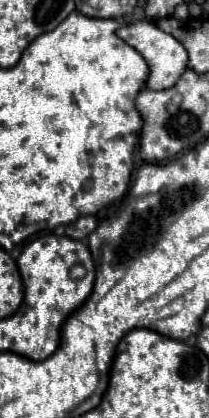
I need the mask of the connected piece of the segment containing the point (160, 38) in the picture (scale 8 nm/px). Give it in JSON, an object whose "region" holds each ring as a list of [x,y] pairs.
{"region":[[[148,20],[132,22],[132,24],[126,24],[126,26],[118,28],[116,34],[128,46],[132,46],[134,50],[138,50],[142,54],[142,58],[146,60],[146,64],[150,68],[150,74],[146,78],[146,88],[148,90],[166,90],[166,88],[172,88],[176,84],[176,80],[182,76],[182,72],[186,70],[186,62],[188,62],[186,48],[174,36],[162,32],[156,24],[152,24]]]}

